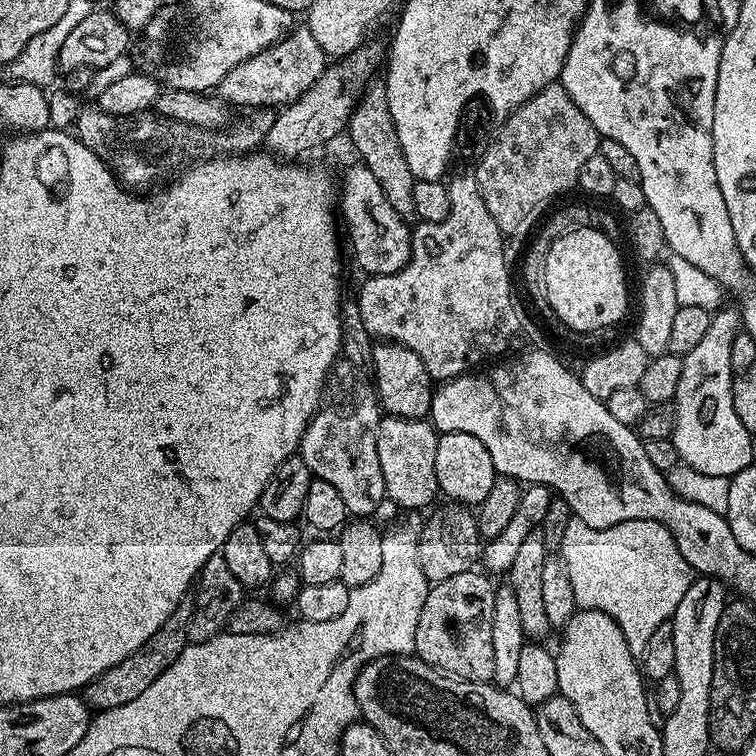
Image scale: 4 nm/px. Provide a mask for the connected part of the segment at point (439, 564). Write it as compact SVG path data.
M455 502L445 505L445 508L437 507L437 512L428 521L425 519L420 529L418 566L422 566L422 574L429 585L446 582L446 578L454 578L454 574L473 571L482 556L482 537L476 525L476 512Z

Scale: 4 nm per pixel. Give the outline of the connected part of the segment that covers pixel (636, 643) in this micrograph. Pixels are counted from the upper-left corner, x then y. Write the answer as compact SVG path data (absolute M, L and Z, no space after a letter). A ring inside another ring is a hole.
M573 518L568 527L566 534L563 535L562 544L558 551L559 557L562 558L566 570L569 571L570 585L573 587L574 598L580 608L593 608L594 610L602 610L606 614L610 614L610 618L614 618L614 622L618 622L618 626L622 630L622 634L626 638L628 648L632 655L640 658L647 650L647 642L653 635L654 630L658 629L663 623L671 621L674 610L678 610L678 602L682 602L682 598L686 598L686 590L690 590L694 579L692 567L686 562L686 558L682 558L682 554L678 550L678 546L674 542L674 538L670 534L670 530L664 524L659 524L653 520L623 520L618 526L610 526L609 528L591 528L586 526L586 522Z

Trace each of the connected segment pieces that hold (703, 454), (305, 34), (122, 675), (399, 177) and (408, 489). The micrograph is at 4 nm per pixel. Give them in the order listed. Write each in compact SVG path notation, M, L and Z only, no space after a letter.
M724 306L712 317L710 330L682 358L682 378L676 391L676 417L670 439L679 456L679 463L688 464L702 474L731 478L738 470L749 467L752 460L753 433L742 426L738 410L734 410L734 373L730 362L730 346L742 331L740 313Z
M306 26L284 36L276 44L262 49L246 58L241 64L234 66L222 78L218 95L229 105L237 104L240 108L251 110L269 106L287 106L297 100L324 73L326 57L322 46L314 42L314 34Z
M185 598L162 622L159 630L143 644L138 651L130 654L130 658L122 658L118 666L110 666L98 679L93 680L87 688L83 689L82 696L89 709L96 712L114 710L114 706L126 706L133 698L138 698L138 694L143 694L153 683L158 674L162 674L182 654L182 650L189 644L188 627L192 621L192 610L194 604L191 599Z
M373 82L368 85L356 108L348 120L346 136L352 139L359 159L374 174L378 186L382 186L382 194L386 194L390 206L398 210L402 219L411 221L415 217L414 186L416 175L406 162L406 154L402 154L402 142L398 142L398 130L394 126L394 118L390 114L390 102L386 94L386 83Z
M385 415L381 419L376 431L376 445L378 446L378 466L382 466L384 479L384 494L389 501L393 500L400 508L424 508L427 504L435 505L436 496L440 492L438 474L434 466L434 458L438 458L438 442L440 436L427 419L411 420Z

